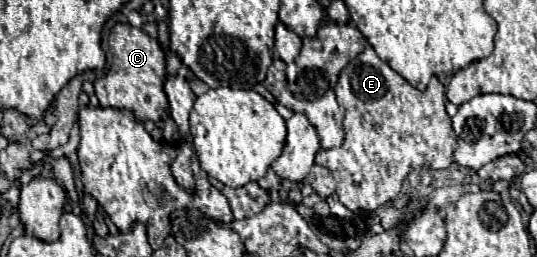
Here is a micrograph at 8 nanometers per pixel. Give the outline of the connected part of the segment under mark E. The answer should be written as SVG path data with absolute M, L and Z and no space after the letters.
M366 46L342 72L336 84L338 104L346 110L344 114L344 142L332 150L320 150L316 154L316 164L326 166L336 180L338 200L352 212L364 210L374 212L382 204L394 200L402 188L404 178L416 166L432 166L436 170L448 168L452 164L452 154L456 150L456 136L446 114L446 88L434 76L424 92L412 88L400 74L396 74L386 62L378 58L372 46Z

